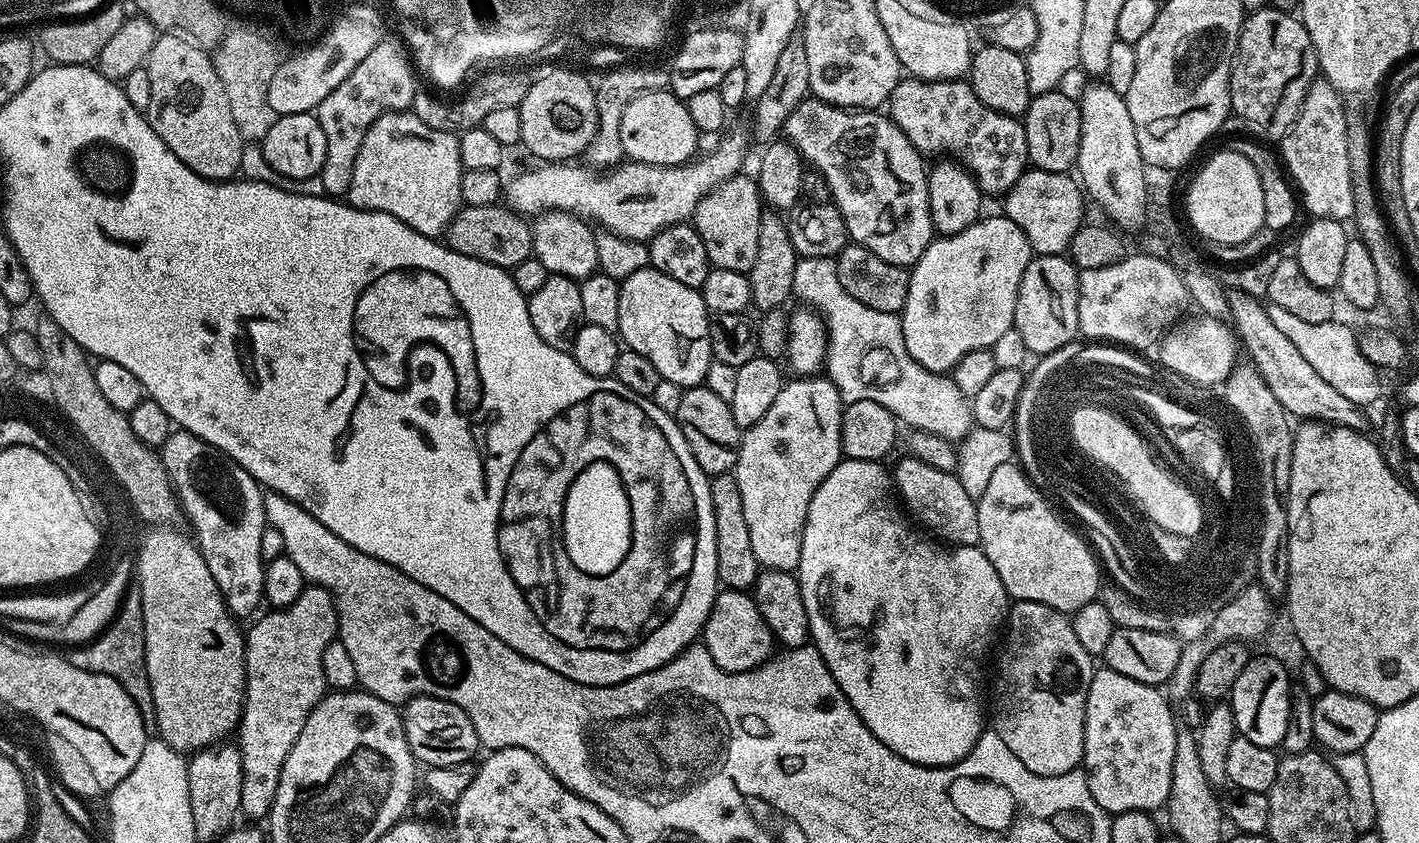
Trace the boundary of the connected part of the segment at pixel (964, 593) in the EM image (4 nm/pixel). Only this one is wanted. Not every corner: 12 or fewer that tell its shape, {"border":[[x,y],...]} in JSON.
{"border":[[841,459],[798,569],[874,738],[931,768],[986,730],[1010,597]]}

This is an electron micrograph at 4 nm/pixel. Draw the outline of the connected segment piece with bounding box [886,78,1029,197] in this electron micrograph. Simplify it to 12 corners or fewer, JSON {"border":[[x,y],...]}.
{"border":[[901,78],[886,112],[999,197],[1029,167],[1023,123],[967,79]]}

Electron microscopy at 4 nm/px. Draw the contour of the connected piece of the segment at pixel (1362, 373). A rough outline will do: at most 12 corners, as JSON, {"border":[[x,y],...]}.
{"border":[[1268,304],[1323,380],[1357,406],[1379,398],[1381,373],[1351,327],[1302,322]]}

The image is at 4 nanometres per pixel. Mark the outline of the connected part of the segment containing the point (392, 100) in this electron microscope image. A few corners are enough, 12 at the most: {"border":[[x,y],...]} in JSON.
{"border":[[381,39],[314,115],[326,134],[320,177],[347,197],[366,130],[411,109],[418,76]]}

